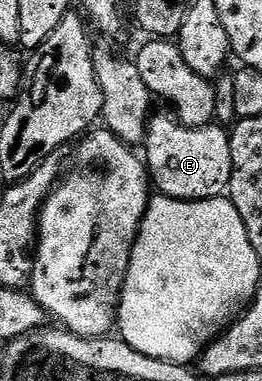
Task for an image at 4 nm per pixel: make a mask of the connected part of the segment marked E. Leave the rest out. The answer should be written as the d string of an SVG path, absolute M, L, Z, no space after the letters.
M166 115L150 118L145 133L143 159L152 186L168 199L222 198L228 192L233 172L230 132L220 125L184 127Z

